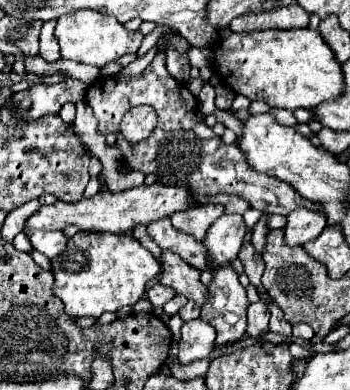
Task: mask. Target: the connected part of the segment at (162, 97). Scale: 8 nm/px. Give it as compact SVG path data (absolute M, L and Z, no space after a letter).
M157 54L157 58L145 68L141 76L135 78L105 78L95 84L85 94L87 104L93 108L93 114L99 122L99 132L107 136L107 128L119 128L123 114L137 104L149 104L157 110L159 122L155 134L151 134L145 142L133 144L131 148L127 142L117 134L117 146L123 150L121 156L131 170L143 172L145 176L155 174L157 182L163 186L187 186L193 198L207 196L207 194L237 194L245 198L253 208L265 210L269 214L289 214L291 210L305 206L311 210L321 210L319 206L307 202L303 196L295 194L287 182L279 178L255 172L243 150L237 144L225 146L225 142L205 124L203 118L197 118L197 100L187 90L185 84L175 80L165 66L165 54Z

